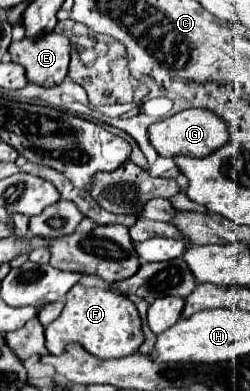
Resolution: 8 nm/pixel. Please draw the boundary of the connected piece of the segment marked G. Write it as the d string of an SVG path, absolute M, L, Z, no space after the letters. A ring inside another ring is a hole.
M189 108L189 110L183 110L183 112L169 116L167 120L151 124L149 126L149 140L159 156L203 158L203 156L209 156L211 152L215 152L217 148L221 148L229 140L229 132L227 132L227 124L219 116L215 116L213 112L201 110L201 108Z

